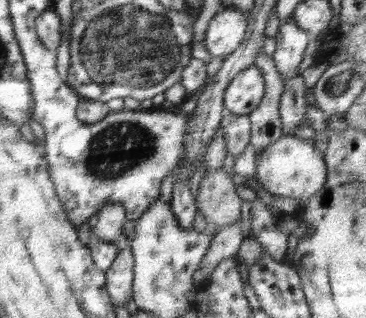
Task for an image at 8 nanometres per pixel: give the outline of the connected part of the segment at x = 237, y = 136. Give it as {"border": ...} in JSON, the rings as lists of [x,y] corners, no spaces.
{"border":[[[226,112],[222,115],[220,126],[225,131],[227,150],[236,159],[250,144],[249,115]]]}

